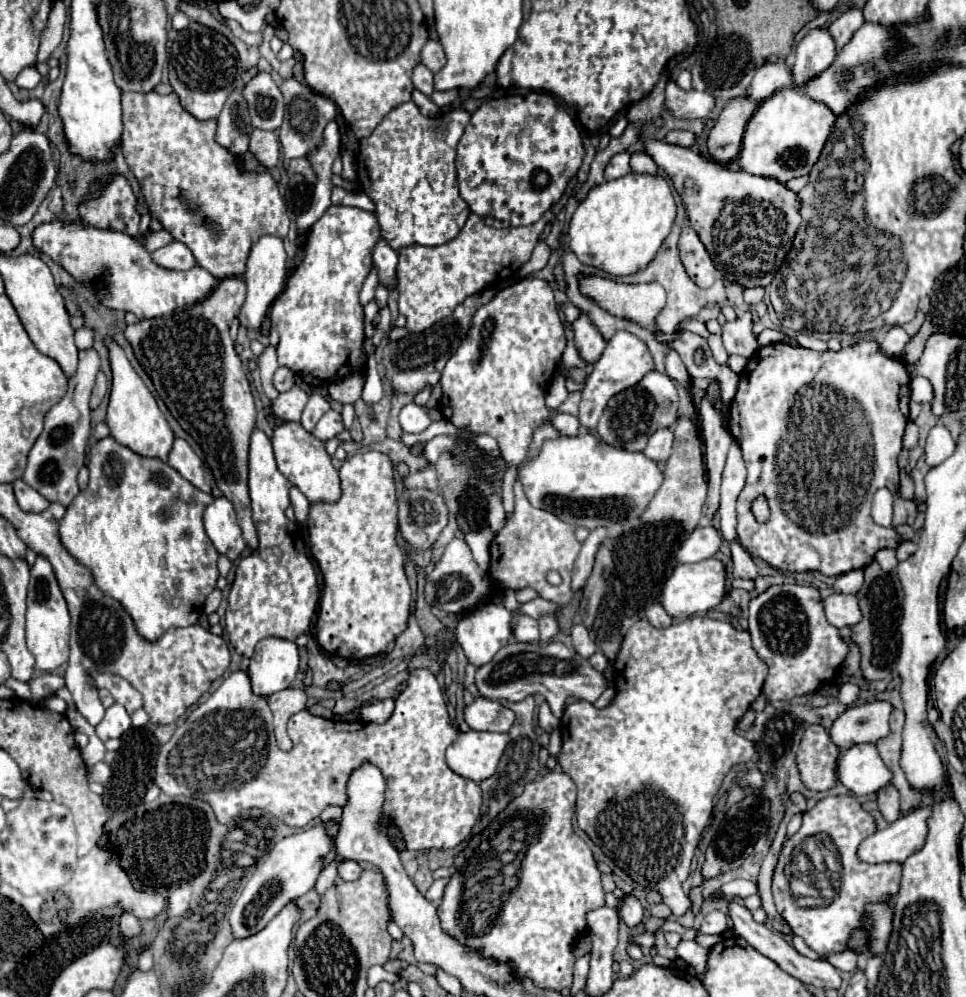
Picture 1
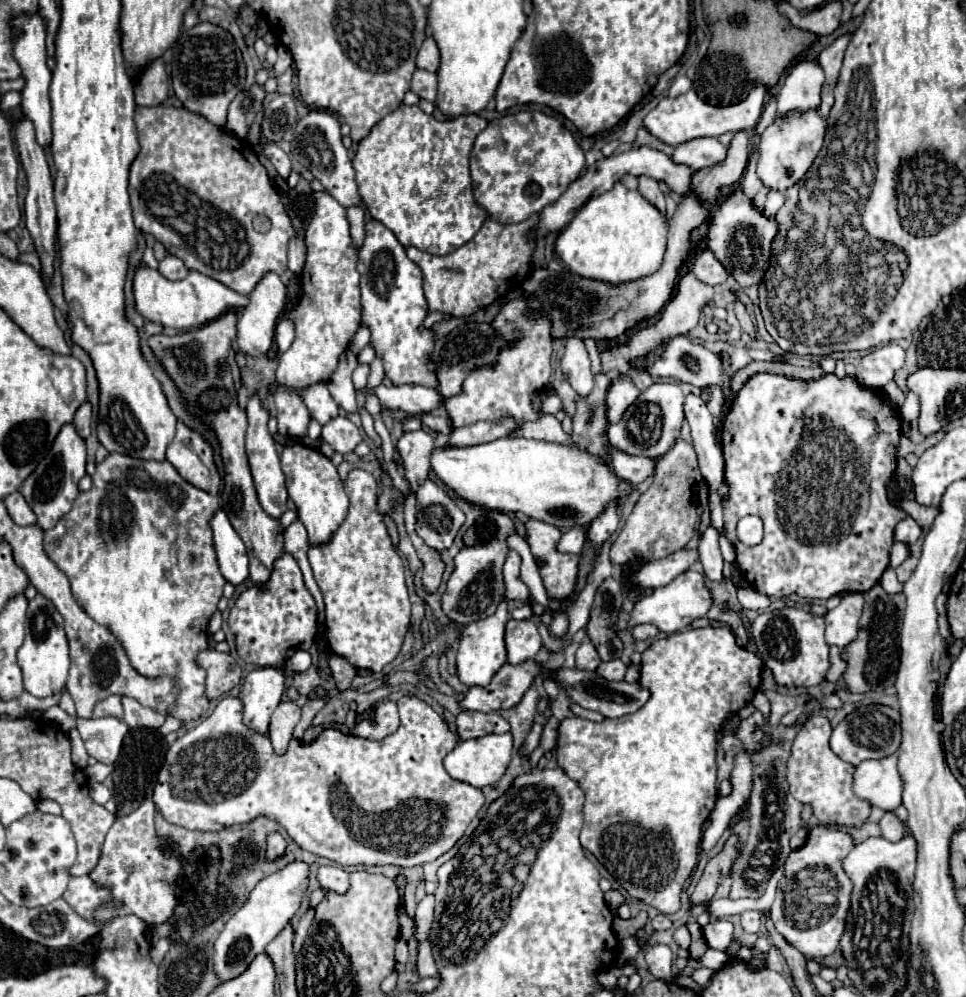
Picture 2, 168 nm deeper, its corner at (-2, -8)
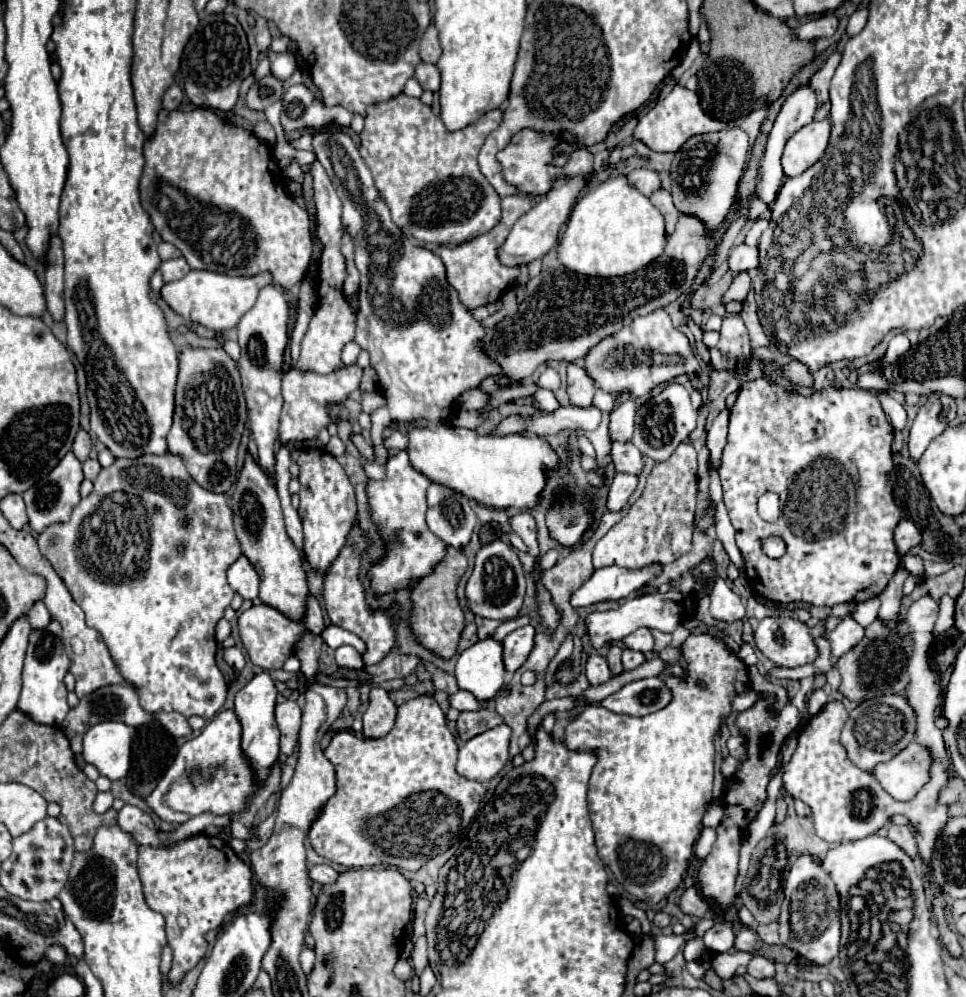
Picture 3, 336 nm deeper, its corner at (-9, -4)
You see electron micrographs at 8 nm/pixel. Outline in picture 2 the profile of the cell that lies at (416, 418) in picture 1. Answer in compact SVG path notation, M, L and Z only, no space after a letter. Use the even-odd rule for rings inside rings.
M407 431L401 435L397 441L397 451L403 459L403 469L405 469L405 479L411 483L413 491L427 479L429 473L429 459L435 449L433 437L423 431Z

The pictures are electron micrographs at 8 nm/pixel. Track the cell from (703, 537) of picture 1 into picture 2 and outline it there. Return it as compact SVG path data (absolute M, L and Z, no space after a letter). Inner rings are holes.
M685 547L665 559L657 559L643 565L637 573L631 573L631 583L639 587L657 589L671 583L675 577L679 577L697 561L699 561L699 551Z

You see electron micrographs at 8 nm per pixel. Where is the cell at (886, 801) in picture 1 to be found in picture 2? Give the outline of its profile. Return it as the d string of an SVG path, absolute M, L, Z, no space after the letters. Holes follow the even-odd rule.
M887 811L887 813L883 815L883 819L879 821L879 827L881 827L881 835L883 835L887 841L899 841L899 839L903 839L903 835L907 833L905 825L903 825L891 811Z

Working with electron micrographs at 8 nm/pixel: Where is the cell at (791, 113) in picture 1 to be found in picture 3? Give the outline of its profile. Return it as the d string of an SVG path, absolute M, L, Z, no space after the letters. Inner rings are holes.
M814 121L800 131L796 131L784 149L782 167L788 177L802 175L808 167L812 167L826 151L830 137L830 121Z

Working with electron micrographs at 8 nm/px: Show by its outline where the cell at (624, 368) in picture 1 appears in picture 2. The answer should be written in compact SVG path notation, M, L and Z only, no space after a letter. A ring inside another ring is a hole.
M619 373L611 379L605 393L605 415L609 423L617 423L625 409L639 397L639 389L627 373Z

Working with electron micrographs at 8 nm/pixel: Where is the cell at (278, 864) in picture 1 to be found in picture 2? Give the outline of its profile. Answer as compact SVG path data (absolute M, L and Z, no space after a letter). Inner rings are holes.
M291 861L283 869L267 875L257 883L249 899L239 907L239 911L233 913L233 917L225 923L219 939L215 941L213 961L219 981L237 977L247 969L247 965L255 959L255 955L265 951L267 943L273 941L299 911L307 887L309 887L309 865L305 861Z

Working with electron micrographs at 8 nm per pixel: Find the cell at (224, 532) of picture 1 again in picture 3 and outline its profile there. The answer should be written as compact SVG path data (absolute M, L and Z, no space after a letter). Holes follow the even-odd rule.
M240 557L234 565L230 565L228 569L228 585L242 597L248 601L254 601L258 597L258 583L260 577L254 571L254 567L250 565L250 561L246 557Z

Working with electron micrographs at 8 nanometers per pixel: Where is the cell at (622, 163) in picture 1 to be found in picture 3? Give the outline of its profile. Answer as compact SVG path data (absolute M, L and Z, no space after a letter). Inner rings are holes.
M642 167L642 169L632 169L628 175L628 181L644 195L644 197L650 197L654 191L660 189L660 177L656 171L648 169L648 167Z

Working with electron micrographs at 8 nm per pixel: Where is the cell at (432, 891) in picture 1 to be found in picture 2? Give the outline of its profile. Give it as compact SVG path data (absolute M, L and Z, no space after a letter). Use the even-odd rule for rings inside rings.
M425 895L417 903L417 911L415 911L415 917L419 921L419 927L417 927L419 941L423 941L425 935L429 935L429 929L433 925L433 913L435 913L435 895Z

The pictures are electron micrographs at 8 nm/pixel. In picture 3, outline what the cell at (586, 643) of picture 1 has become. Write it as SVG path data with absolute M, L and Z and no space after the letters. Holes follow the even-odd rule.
M590 655L588 661L586 661L586 677L588 677L588 681L590 681L592 685L602 685L602 683L606 683L606 681L612 677L606 659L600 657L600 655Z

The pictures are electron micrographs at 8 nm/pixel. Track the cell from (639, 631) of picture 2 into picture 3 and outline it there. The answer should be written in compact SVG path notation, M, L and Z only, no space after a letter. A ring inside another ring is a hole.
M640 627L640 629L636 629L634 633L630 633L630 635L624 639L624 645L626 645L628 649L648 653L648 651L652 651L652 647L654 647L654 639L652 639L652 635L650 635L650 629Z

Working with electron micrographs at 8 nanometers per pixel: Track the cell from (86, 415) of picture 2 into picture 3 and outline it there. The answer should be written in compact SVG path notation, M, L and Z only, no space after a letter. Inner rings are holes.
M80 431L76 435L76 439L74 439L74 445L72 445L72 451L78 457L78 461L84 463L88 459L88 455L90 455L90 449L92 449L92 441L90 441L88 433L86 431Z

